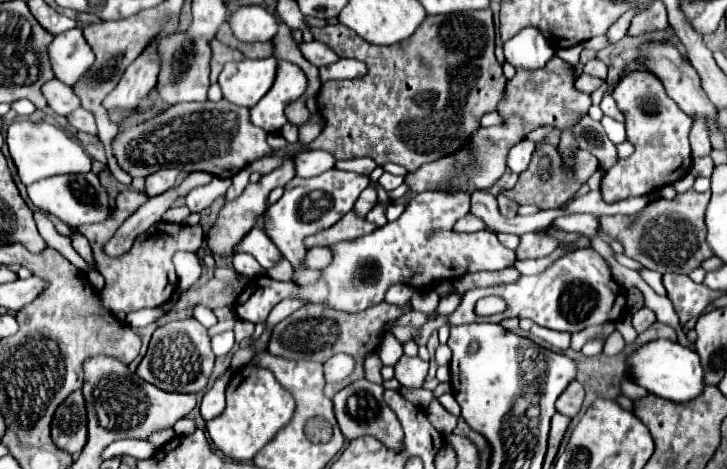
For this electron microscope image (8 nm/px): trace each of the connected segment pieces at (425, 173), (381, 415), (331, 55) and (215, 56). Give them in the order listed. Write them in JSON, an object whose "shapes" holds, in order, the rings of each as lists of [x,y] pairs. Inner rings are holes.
{"shapes":[[[[560,57],[550,59],[546,67],[536,71],[516,71],[516,75],[506,85],[506,99],[502,99],[502,107],[498,107],[500,115],[504,117],[504,123],[498,127],[480,127],[474,135],[474,143],[470,147],[464,147],[462,151],[456,151],[454,155],[448,155],[446,159],[438,159],[438,163],[428,163],[426,167],[412,171],[406,175],[404,183],[410,191],[422,193],[422,191],[478,191],[492,187],[506,169],[506,155],[510,147],[518,141],[522,141],[530,131],[542,125],[552,125],[562,129],[560,139],[560,151],[566,159],[566,163],[572,163],[572,151],[576,149],[574,137],[570,135],[570,127],[576,123],[576,119],[588,111],[592,105],[590,95],[580,93],[574,89],[574,77],[572,77],[572,65],[562,61]]],[[[366,379],[362,381],[354,381],[352,385],[344,387],[340,393],[334,395],[334,413],[336,413],[336,421],[340,425],[340,431],[342,435],[352,441],[352,439],[358,439],[358,437],[364,437],[364,435],[370,435],[374,439],[378,439],[384,447],[400,453],[404,447],[402,447],[402,441],[404,441],[404,431],[402,431],[402,425],[396,417],[396,413],[386,405],[384,401],[384,387],[382,385],[376,385],[376,383],[370,383]]],[[[310,41],[310,43],[302,43],[300,45],[300,51],[302,55],[316,67],[322,67],[322,65],[330,65],[330,63],[336,63],[340,57],[326,45],[326,43],[320,43],[320,41]]],[[[214,39],[214,43],[210,43],[210,47],[212,47],[212,75],[210,75],[210,81],[216,83],[224,63],[228,63],[228,61],[242,61],[244,55],[238,49],[230,49],[228,45],[220,43],[218,39]]]]}

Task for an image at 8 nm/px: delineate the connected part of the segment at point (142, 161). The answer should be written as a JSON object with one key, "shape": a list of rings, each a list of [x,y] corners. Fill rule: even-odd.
{"shape":[[[220,99],[218,103],[214,101],[204,101],[204,103],[178,103],[162,113],[156,113],[150,119],[144,119],[138,125],[130,125],[126,129],[120,129],[118,135],[112,139],[112,153],[120,165],[130,177],[148,177],[158,169],[164,167],[178,167],[184,173],[194,173],[194,171],[206,171],[214,177],[220,179],[230,179],[244,167],[248,167],[252,161],[262,159],[272,153],[272,147],[266,143],[266,131],[260,127],[254,127],[250,121],[250,109],[238,107],[228,103],[226,99]]]}

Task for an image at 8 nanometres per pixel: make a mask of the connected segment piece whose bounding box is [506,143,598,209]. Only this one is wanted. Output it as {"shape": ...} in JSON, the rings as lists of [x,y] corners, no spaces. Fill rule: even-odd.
{"shape":[[[540,143],[532,155],[528,169],[524,173],[520,173],[516,187],[512,191],[506,191],[506,195],[508,195],[508,199],[514,199],[518,205],[538,205],[542,209],[556,209],[556,207],[562,207],[564,203],[568,203],[596,169],[598,169],[598,159],[588,151],[578,149],[574,155],[574,167],[566,169],[563,167],[563,160],[558,148],[550,143]],[[542,155],[548,155],[552,159],[552,179],[548,183],[540,183],[540,175],[538,175],[538,159]]]}

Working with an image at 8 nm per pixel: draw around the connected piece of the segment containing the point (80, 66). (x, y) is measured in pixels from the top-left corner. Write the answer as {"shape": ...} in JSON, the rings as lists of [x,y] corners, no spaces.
{"shape":[[[80,27],[54,37],[54,43],[50,43],[50,63],[56,79],[70,87],[86,75],[94,63],[94,51],[86,43]]]}

